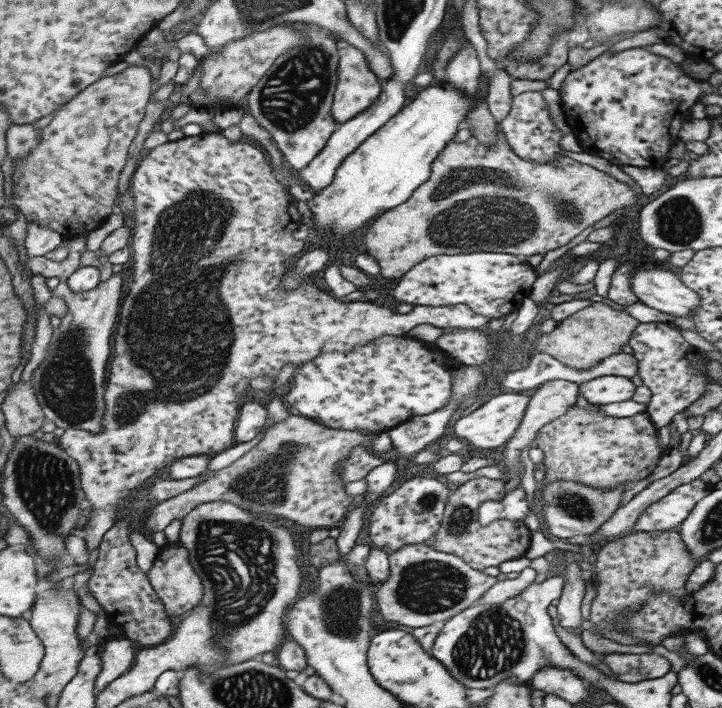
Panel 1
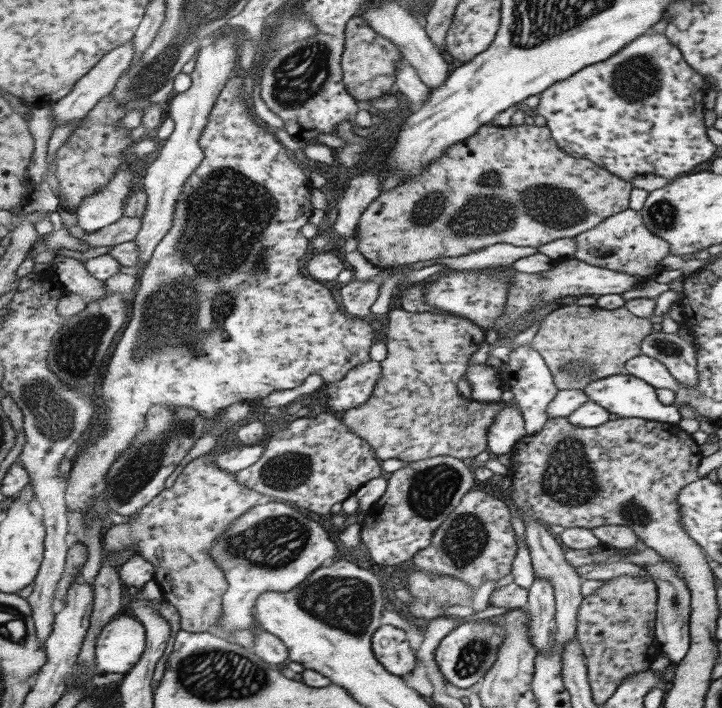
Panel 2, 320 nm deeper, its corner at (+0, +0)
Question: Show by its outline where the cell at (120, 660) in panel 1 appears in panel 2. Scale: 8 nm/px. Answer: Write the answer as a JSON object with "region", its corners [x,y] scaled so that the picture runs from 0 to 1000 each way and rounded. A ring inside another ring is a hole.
{"region":[[[184,867],[158,873],[133,907],[133,934],[140,949],[172,955],[197,931],[202,921],[202,883]]]}

